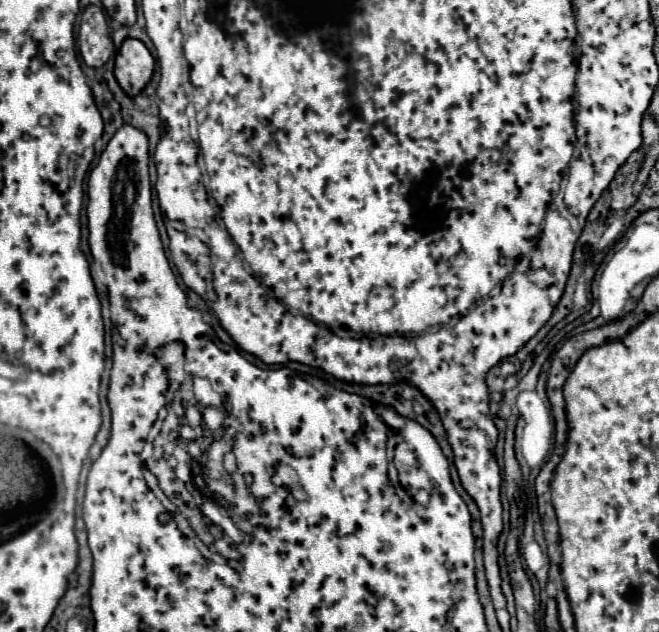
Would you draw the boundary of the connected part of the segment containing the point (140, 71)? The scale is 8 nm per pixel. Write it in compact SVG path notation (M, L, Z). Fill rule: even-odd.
M127 38L115 58L115 78L129 96L137 96L149 82L155 60L141 40Z

